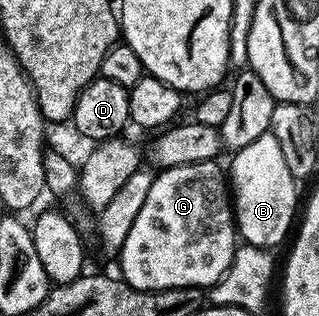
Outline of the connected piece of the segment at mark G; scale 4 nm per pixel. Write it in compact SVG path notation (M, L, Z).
M207 160L165 168L153 179L130 235L118 254L119 275L138 290L211 289L226 274L238 247L230 184L219 163Z

